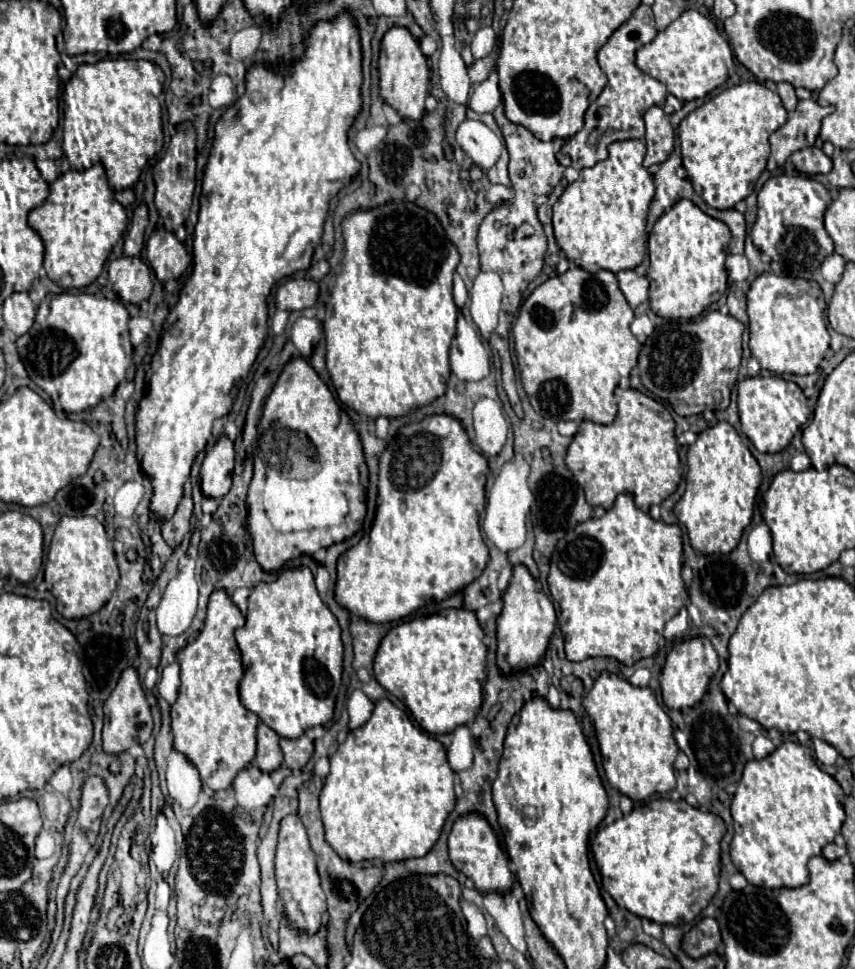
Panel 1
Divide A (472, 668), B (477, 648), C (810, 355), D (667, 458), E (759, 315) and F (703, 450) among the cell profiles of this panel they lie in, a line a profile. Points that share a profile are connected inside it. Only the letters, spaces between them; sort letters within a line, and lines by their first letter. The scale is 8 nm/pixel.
A B
C E
D
F

